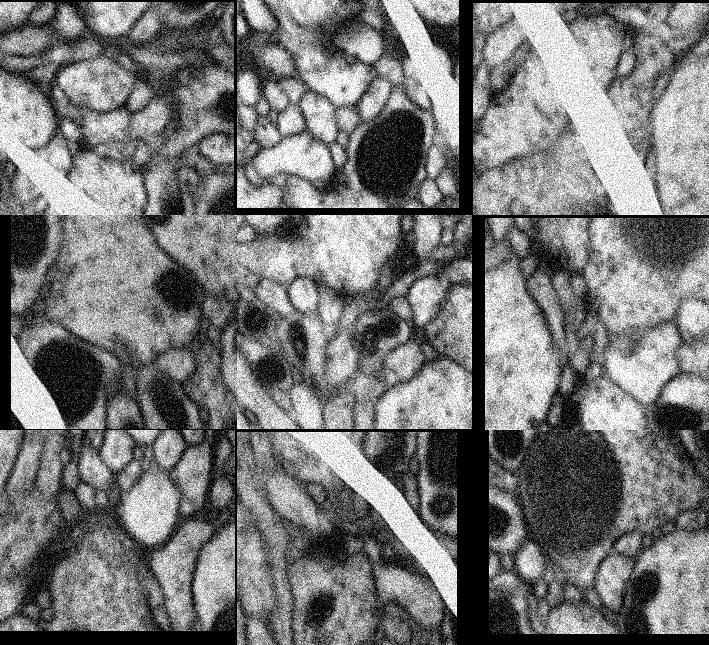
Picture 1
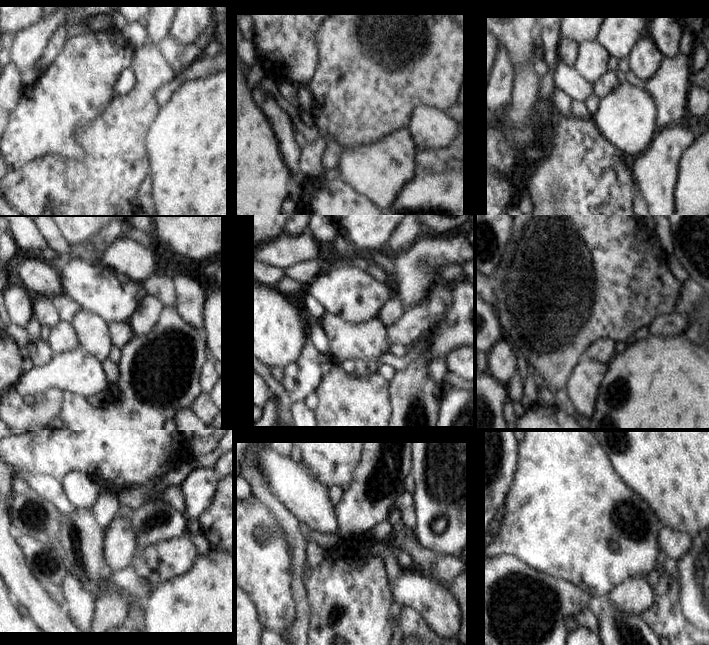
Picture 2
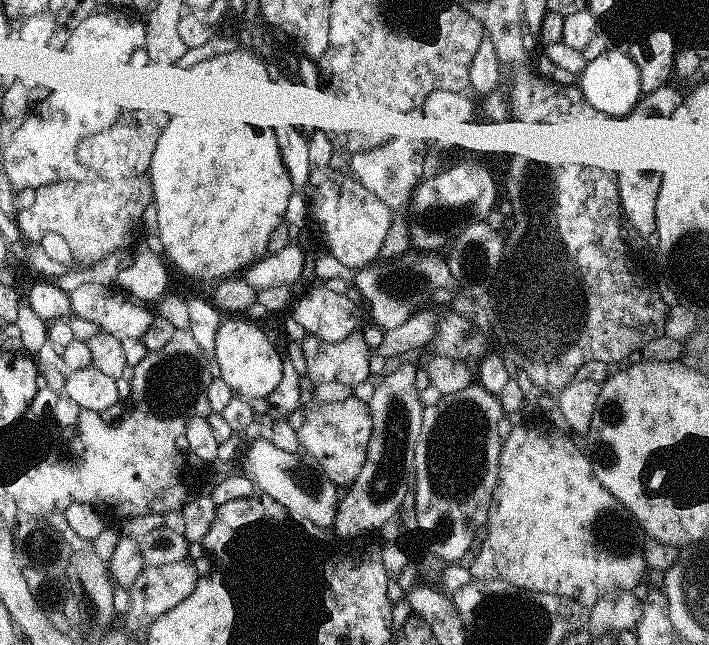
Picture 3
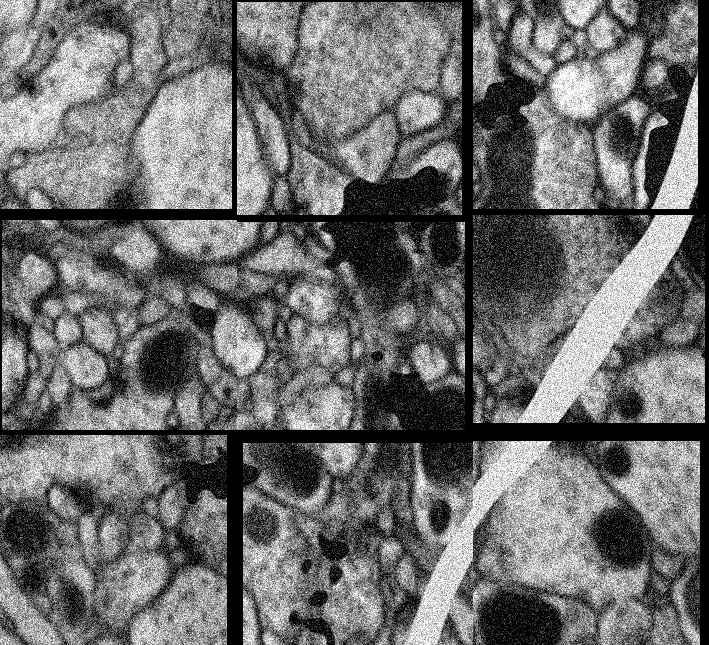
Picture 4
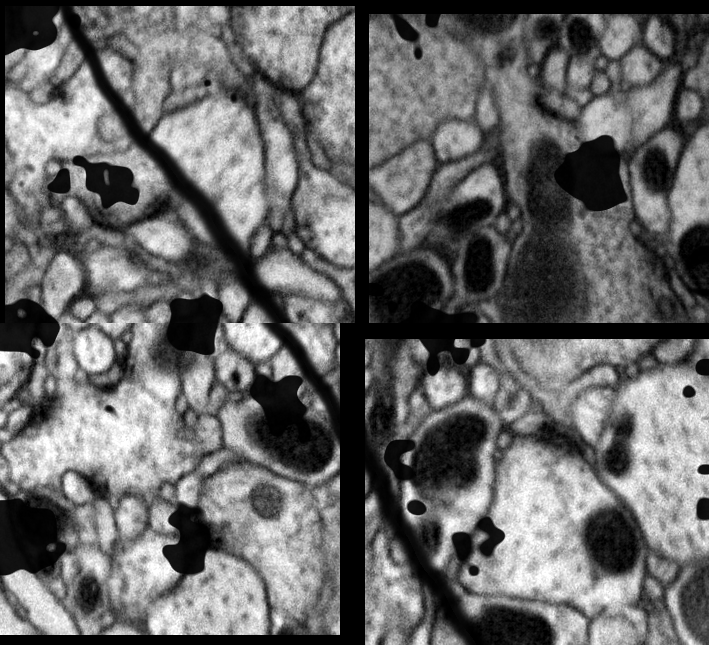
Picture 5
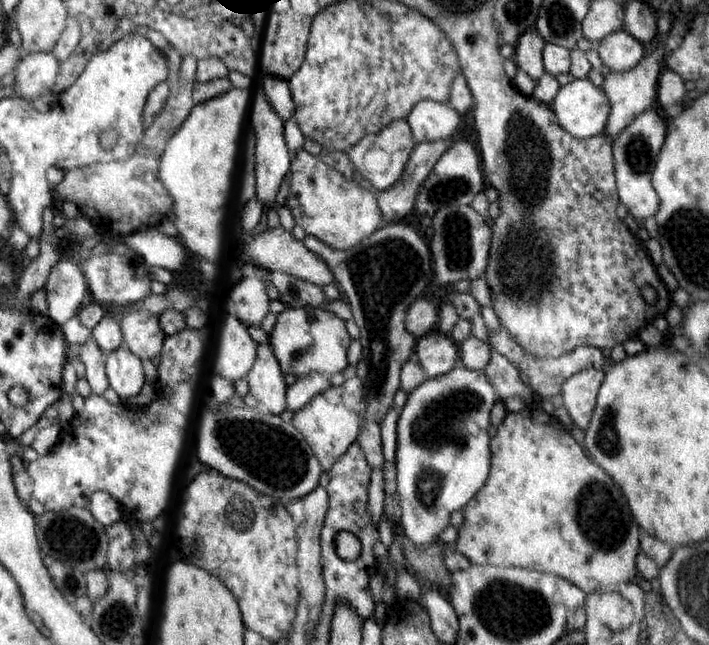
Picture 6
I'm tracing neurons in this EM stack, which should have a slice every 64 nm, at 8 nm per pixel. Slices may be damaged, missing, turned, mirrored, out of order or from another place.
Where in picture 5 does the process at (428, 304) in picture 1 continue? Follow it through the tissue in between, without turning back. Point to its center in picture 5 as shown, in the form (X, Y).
(188, 489)

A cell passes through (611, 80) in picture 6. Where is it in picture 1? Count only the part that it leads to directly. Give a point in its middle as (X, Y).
(193, 474)

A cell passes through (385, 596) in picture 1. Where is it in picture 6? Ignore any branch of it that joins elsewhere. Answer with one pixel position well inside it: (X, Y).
(444, 622)

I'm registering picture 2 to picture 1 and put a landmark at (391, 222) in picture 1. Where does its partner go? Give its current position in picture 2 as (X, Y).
(154, 429)

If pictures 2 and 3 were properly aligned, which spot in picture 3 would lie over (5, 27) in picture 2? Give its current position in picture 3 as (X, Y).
(18, 6)

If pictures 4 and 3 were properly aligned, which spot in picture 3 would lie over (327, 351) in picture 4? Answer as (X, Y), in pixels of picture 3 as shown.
(344, 367)

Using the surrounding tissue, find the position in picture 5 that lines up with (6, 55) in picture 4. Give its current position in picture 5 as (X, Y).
(35, 60)

